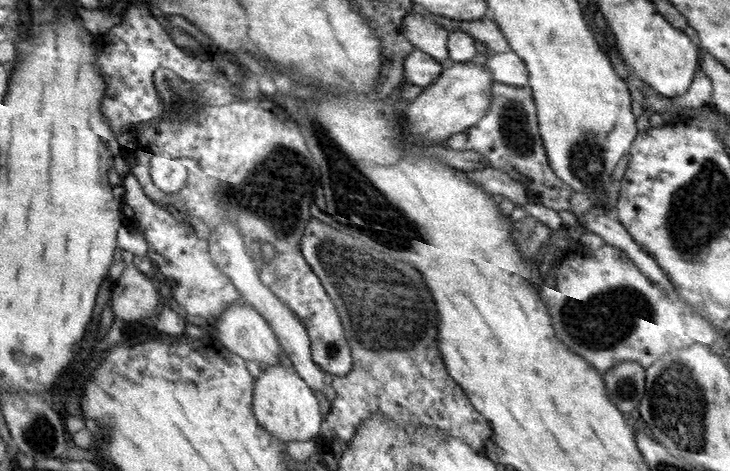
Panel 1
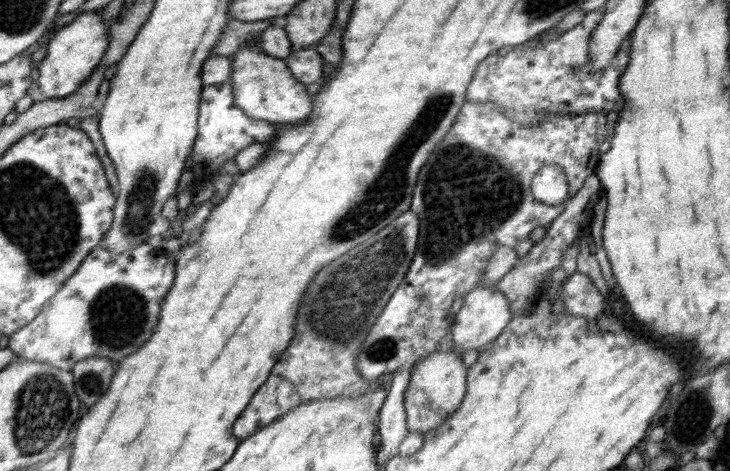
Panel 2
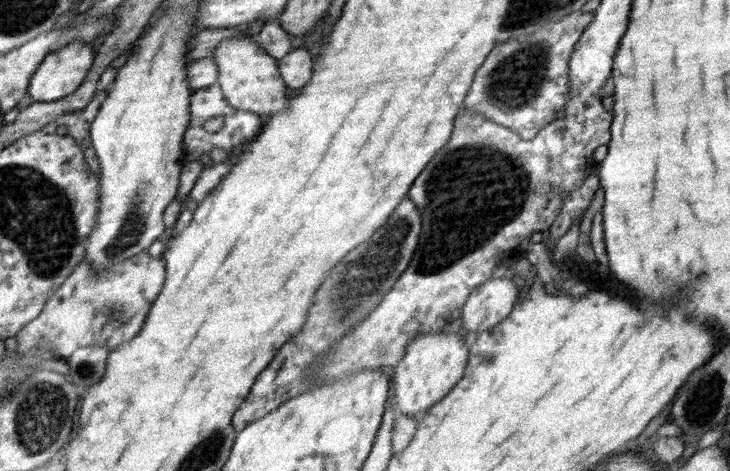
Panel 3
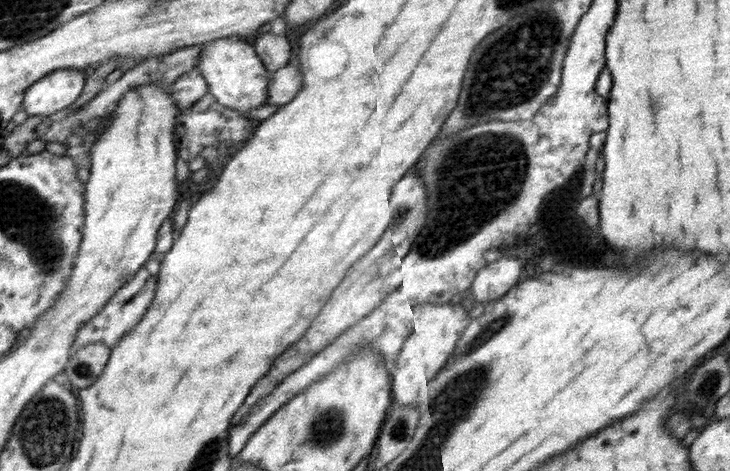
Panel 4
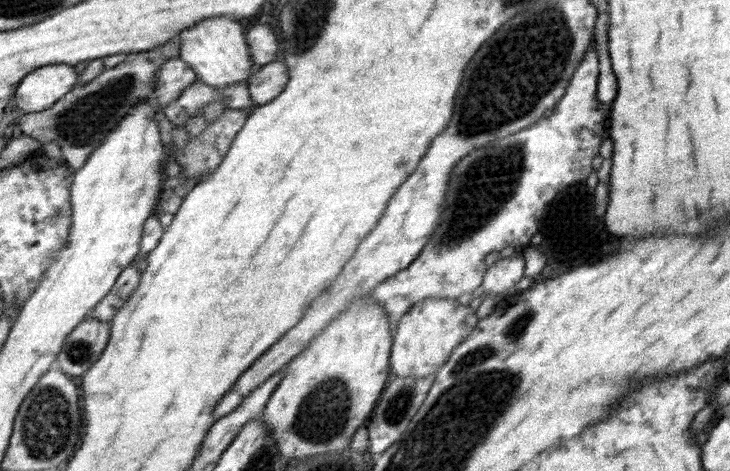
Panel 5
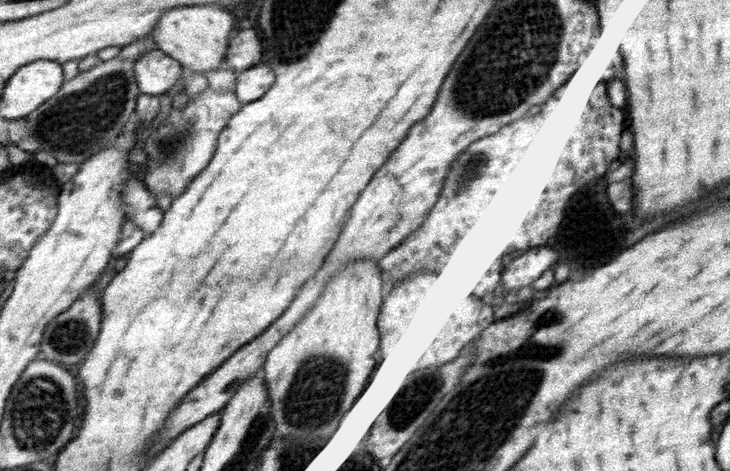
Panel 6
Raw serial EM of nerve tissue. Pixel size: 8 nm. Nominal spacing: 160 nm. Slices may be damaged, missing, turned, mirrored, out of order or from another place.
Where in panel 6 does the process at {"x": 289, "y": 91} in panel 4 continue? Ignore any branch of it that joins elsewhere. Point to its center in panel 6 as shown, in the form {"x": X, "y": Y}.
{"x": 252, "y": 85}

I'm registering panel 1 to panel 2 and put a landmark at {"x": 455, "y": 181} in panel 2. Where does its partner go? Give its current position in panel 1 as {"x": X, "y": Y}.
{"x": 282, "y": 184}

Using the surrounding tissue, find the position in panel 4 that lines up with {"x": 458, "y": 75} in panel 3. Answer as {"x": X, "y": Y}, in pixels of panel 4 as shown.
{"x": 456, "y": 64}

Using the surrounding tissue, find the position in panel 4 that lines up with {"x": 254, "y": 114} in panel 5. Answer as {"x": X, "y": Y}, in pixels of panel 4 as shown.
{"x": 256, "y": 125}

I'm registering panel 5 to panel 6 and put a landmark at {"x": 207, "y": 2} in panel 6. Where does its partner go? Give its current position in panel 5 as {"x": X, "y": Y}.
{"x": 212, "y": 5}

